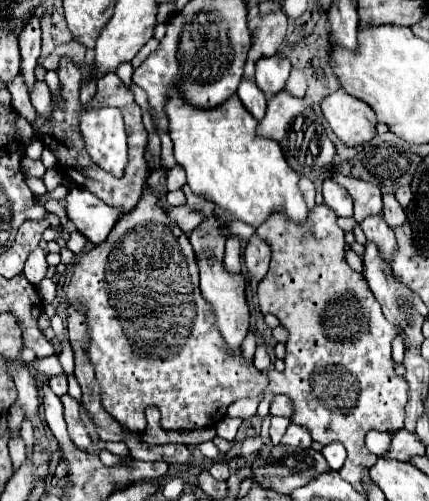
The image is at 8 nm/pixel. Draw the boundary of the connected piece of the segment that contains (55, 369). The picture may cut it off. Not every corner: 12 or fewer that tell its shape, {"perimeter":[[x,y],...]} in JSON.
{"perimeter":[[57,355],[31,363],[37,371],[53,377],[65,373]]}

